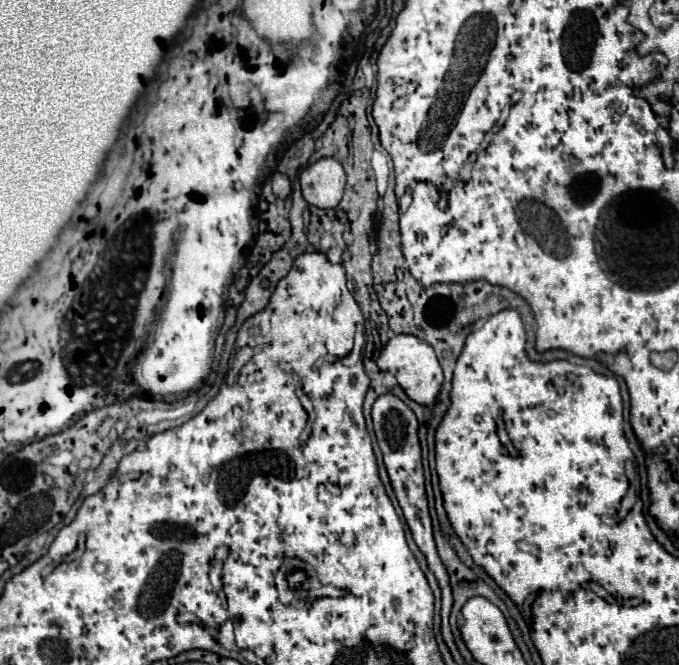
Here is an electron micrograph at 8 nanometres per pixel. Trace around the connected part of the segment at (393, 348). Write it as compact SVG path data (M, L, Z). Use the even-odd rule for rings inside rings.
M394 335L382 349L380 357L378 357L378 367L382 371L388 371L396 377L398 385L406 391L406 395L410 399L414 399L420 405L432 405L432 401L436 401L436 393L440 391L442 385L442 367L436 359L436 353L432 349L430 343L420 341L414 335Z

